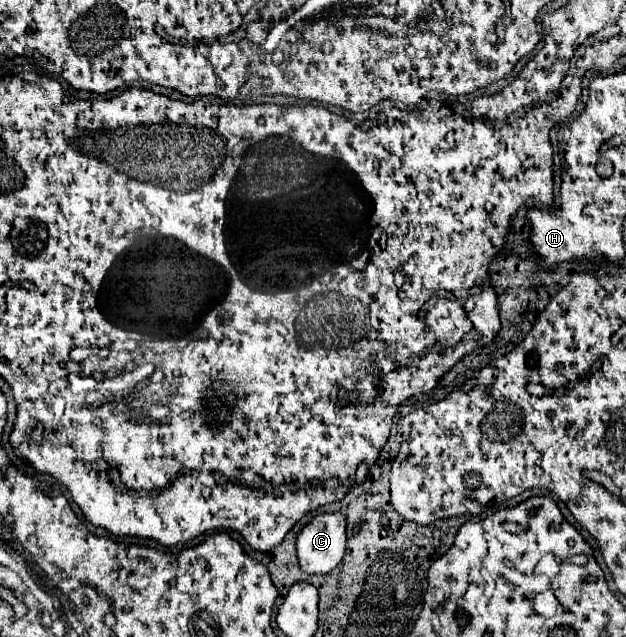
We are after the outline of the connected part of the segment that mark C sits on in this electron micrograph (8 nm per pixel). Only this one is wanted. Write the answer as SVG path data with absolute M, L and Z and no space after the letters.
M342 513L316 515L298 535L298 563L308 575L330 573L346 553L346 519Z

